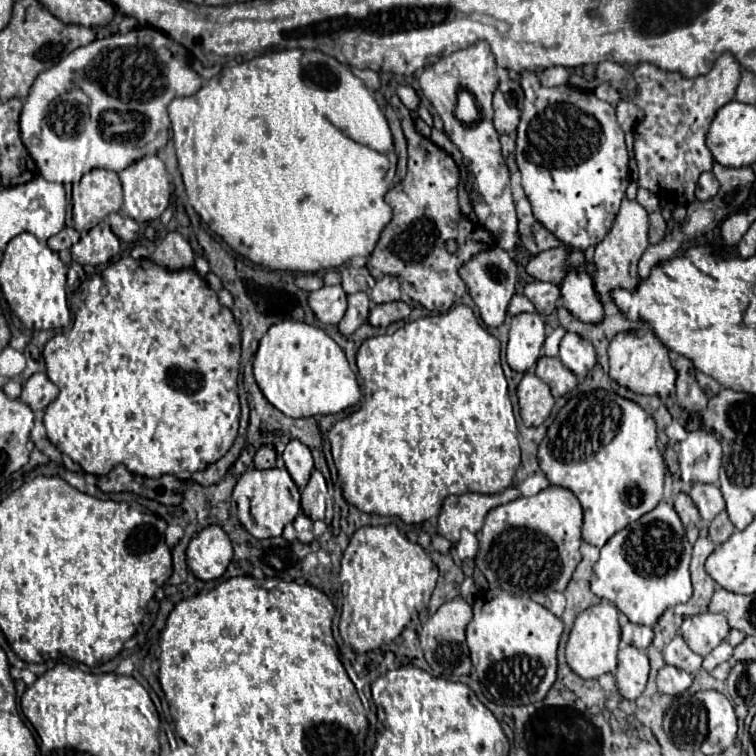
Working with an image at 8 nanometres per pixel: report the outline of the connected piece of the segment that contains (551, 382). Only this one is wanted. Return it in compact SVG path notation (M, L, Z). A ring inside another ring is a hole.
M541 356L537 360L537 368L535 374L551 388L551 394L555 398L571 392L577 386L577 378L571 370L567 370L559 358L549 358L549 356Z

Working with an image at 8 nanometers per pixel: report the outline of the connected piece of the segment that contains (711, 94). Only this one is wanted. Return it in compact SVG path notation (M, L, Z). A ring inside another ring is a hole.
M723 54L709 74L683 78L681 74L663 72L653 64L639 64L633 70L637 92L631 96L619 92L621 100L633 102L643 110L643 120L635 124L635 158L639 168L639 188L647 188L659 198L677 206L695 200L695 186L701 172L713 168L713 154L705 144L707 130L715 112L735 98L741 68L731 54Z

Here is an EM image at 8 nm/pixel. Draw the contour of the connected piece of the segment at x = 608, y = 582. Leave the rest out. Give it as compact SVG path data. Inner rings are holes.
M661 502L655 510L641 516L637 522L619 530L603 548L599 560L593 564L591 592L599 598L613 602L633 624L655 626L659 616L675 604L683 604L691 598L691 578L689 578L689 560L691 544L685 538L683 524L669 502Z

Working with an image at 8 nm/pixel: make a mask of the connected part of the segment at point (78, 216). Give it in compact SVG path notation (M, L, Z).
M91 170L81 178L79 204L73 204L73 222L77 232L87 232L111 212L123 206L123 188L119 176L111 170Z

